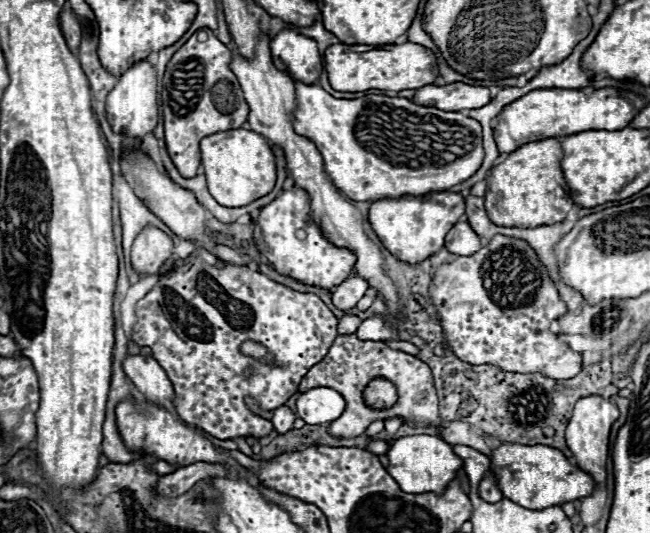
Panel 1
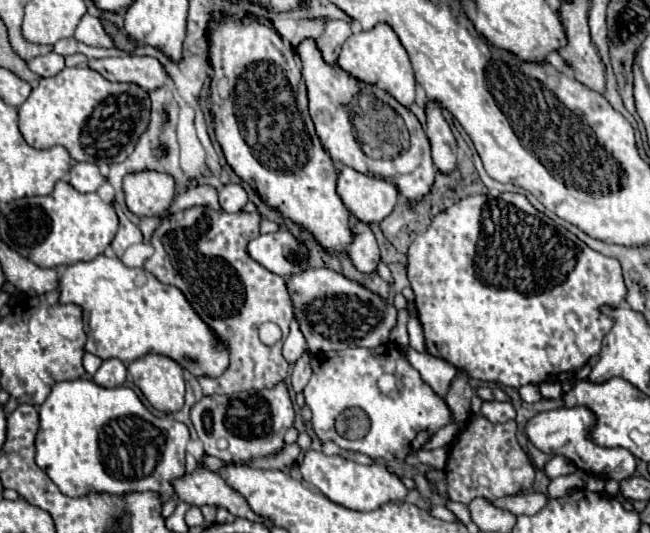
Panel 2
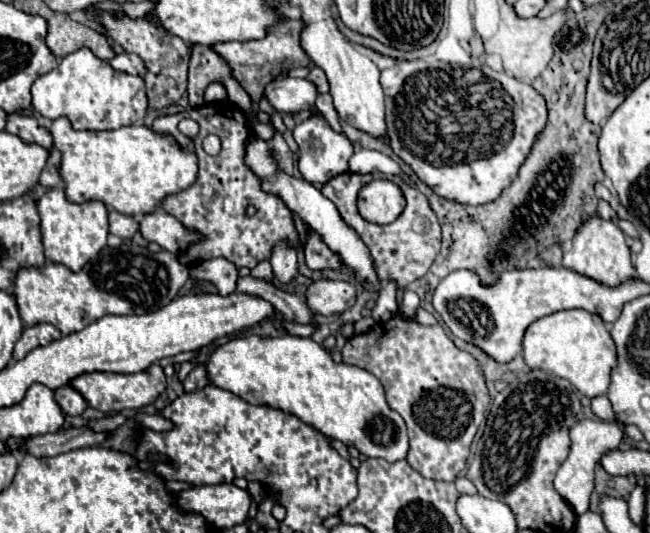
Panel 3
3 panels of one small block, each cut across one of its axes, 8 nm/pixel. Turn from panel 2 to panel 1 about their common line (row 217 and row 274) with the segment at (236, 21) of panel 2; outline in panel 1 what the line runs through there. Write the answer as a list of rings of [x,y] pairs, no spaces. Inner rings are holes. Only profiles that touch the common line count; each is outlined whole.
[[[292,188],[280,194],[274,202],[270,202],[260,210],[252,240],[256,244],[256,250],[268,258],[268,262],[274,266],[276,272],[290,276],[302,284],[320,286],[326,290],[338,286],[338,282],[344,282],[352,274],[356,262],[356,256],[350,250],[336,248],[322,236],[318,224],[314,224],[308,216],[308,196],[300,188]],[[298,228],[306,230],[308,234],[306,240],[296,238],[294,232]]]

